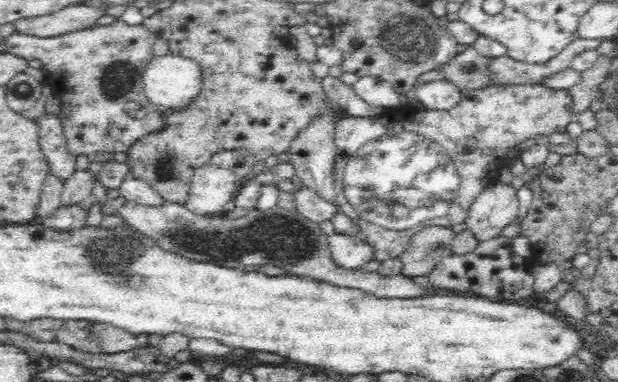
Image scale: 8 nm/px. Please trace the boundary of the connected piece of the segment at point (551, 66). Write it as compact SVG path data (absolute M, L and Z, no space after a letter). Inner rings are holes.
M577 37L576 41L571 41L560 53L542 62L518 61L506 54L489 58L488 79L492 86L538 85L544 83L550 76L569 68L572 60L579 53L588 49L596 49L599 43L599 39Z

